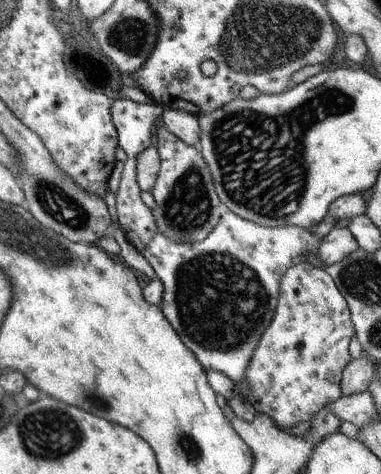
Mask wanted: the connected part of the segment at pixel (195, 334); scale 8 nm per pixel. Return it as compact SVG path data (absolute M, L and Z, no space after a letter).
M117 98L112 100L110 105L110 118L113 127L116 131L118 146L123 149L126 153L127 158L123 161L123 169L121 171L121 179L119 181L119 187L117 195L114 196L115 199L115 211L117 216L118 227L122 230L126 240L148 261L151 269L155 272L158 280L162 283L163 289L161 294L160 303L158 308L161 313L165 316L165 319L169 322L169 325L174 329L174 332L179 336L179 339L183 342L183 345L187 345L187 349L195 356L195 359L202 365L205 372L211 370L217 370L229 377L232 383L235 385L236 393L239 393L246 397L246 386L244 385L244 369L246 368L247 362L250 359L251 352L257 342L259 341L260 335L263 333L266 325L269 325L271 318L274 314L274 309L276 308L279 284L281 276L289 269L291 266L296 266L297 264L302 264L307 262L309 259L309 253L313 255L313 259L319 262L319 268L325 268L325 265L321 260L318 259L316 252L318 251L319 244L322 242L324 235L329 233L329 230L333 228L336 223L336 219L327 214L317 225L316 231L312 232L307 228L302 228L299 226L283 226L280 228L268 228L267 226L260 226L256 223L250 222L249 220L244 220L238 215L235 215L232 211L223 210L222 214L219 216L219 221L217 225L203 238L203 241L189 243L189 242L172 242L167 239L162 232L156 228L156 223L154 217L151 215L151 210L143 204L143 201L139 198L140 189L138 188L135 172L136 172L136 155L147 146L151 145L151 127L153 125L159 125L162 117L163 107L157 104L149 103L137 103L131 100L126 100L125 98Z

